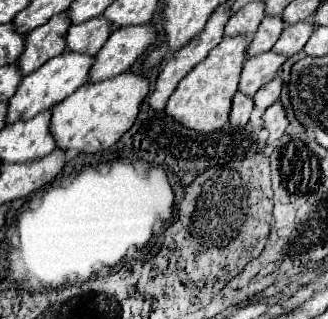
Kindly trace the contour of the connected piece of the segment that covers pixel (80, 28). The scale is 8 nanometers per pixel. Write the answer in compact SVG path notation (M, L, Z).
M93 17L85 23L71 25L67 33L67 51L95 55L109 39L113 25L105 17Z

